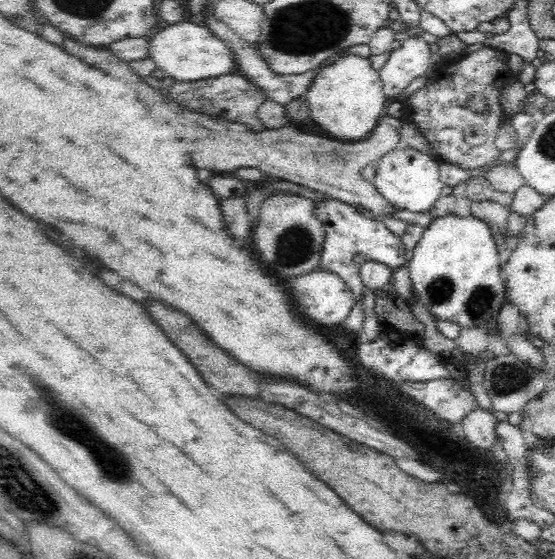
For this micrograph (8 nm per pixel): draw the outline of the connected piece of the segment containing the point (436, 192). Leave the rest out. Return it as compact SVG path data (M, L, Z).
M400 145L378 159L374 186L394 207L413 212L428 212L442 196L445 186L440 179L438 161L430 153Z

